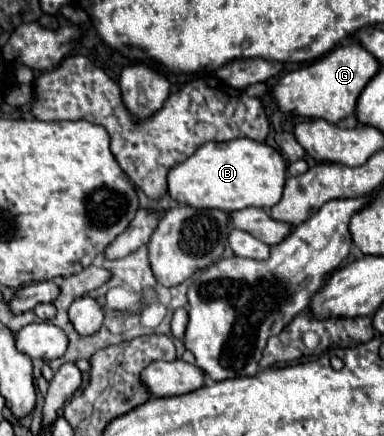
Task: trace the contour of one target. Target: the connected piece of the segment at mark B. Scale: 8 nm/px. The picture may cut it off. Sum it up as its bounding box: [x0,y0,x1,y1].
[167,139,285,211]

